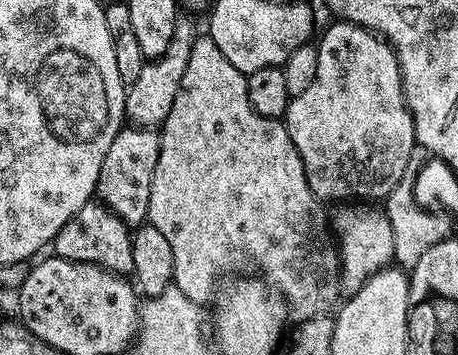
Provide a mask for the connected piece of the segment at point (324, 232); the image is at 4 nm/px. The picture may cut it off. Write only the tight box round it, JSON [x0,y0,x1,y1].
[147,36,340,323]

